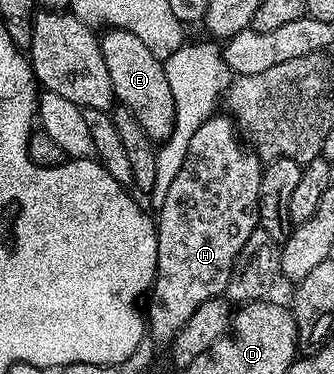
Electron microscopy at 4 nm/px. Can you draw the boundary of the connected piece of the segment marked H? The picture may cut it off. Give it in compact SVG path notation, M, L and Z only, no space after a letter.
M214 114L203 122L203 126L199 126L199 130L195 130L194 136L191 137L191 146L187 150L187 158L183 158L183 166L179 166L179 174L175 174L175 182L171 182L171 190L167 190L167 198L163 198L163 202L159 205L158 212L161 213L156 213L155 216L157 226L157 276L153 280L151 289L153 301L149 304L149 316L147 312L147 336L154 345L172 345L173 339L179 334L179 330L183 330L184 324L187 323L187 318L191 318L191 314L195 314L195 310L199 310L199 306L203 306L203 302L224 293L227 282L231 278L231 266L235 262L239 250L243 250L243 242L247 242L247 238L251 238L253 231L259 227L259 186L261 185L262 171L263 162L261 158L256 152L247 151L236 124L228 115Z

